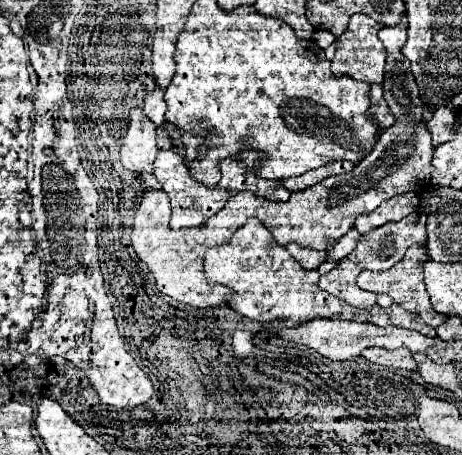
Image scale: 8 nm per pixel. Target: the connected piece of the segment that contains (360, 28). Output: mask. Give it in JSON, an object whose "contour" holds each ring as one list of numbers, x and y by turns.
{"contour":[[351,16,347,30,343,36,337,38,335,46,335,58,331,60,331,72,333,76,351,76,355,80,367,82,367,84,381,84,383,82,383,66,385,66,385,48,381,40,377,38,377,32,383,28,383,24,371,20,369,16]]}

